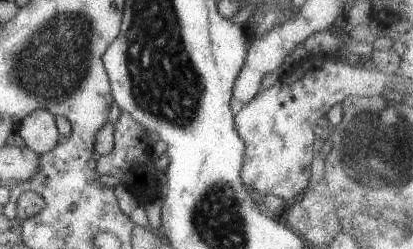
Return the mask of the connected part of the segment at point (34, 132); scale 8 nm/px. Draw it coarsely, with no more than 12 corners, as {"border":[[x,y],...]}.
{"border":[[35,109],[17,124],[38,155],[61,140],[56,117]]}

